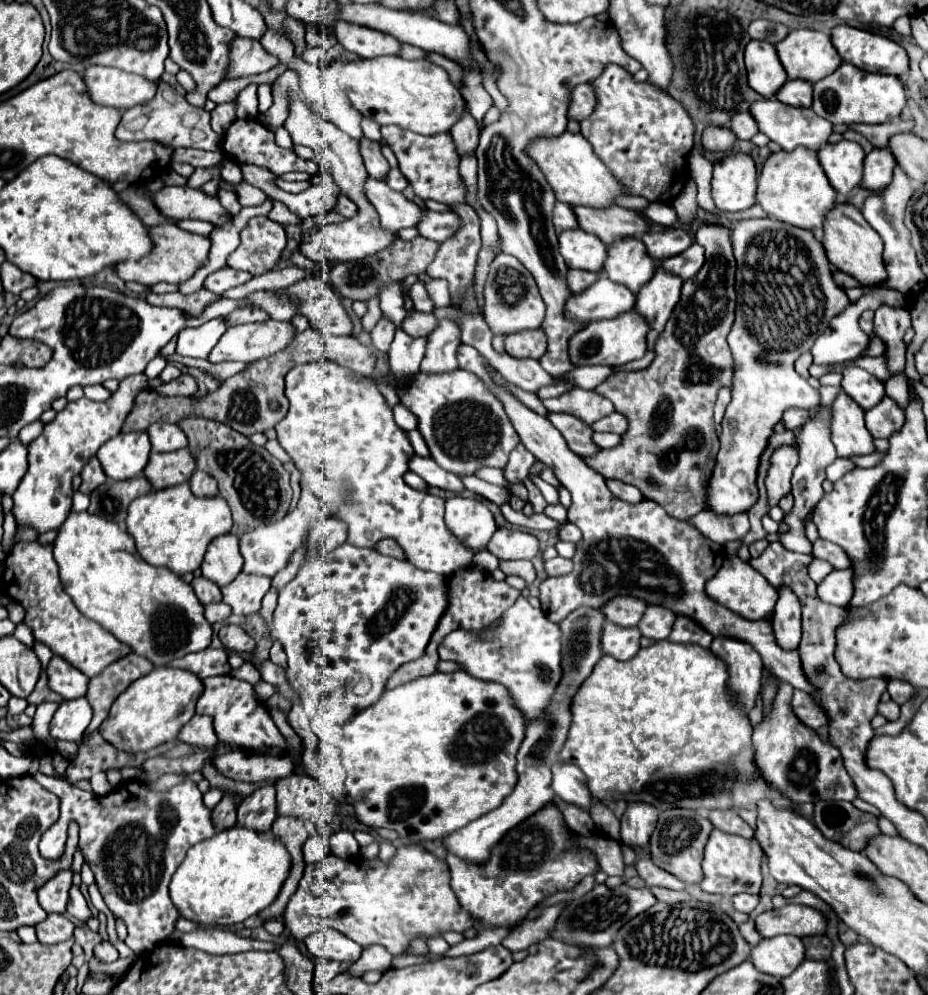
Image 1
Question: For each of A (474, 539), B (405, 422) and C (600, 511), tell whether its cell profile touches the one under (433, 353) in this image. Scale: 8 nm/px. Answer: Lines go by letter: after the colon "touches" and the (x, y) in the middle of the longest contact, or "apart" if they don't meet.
A: apart
B: apart
C: touches (456, 357)

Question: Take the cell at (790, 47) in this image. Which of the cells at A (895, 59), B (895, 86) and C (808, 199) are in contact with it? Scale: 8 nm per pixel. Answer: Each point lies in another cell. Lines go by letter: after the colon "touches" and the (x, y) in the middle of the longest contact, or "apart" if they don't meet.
A: touches (835, 47)
B: touches (828, 75)
C: apart

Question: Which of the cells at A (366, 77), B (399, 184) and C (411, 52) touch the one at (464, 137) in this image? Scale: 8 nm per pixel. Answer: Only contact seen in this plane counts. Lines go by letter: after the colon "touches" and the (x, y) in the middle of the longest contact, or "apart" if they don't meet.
A: touches (458, 118)
B: apart
C: apart

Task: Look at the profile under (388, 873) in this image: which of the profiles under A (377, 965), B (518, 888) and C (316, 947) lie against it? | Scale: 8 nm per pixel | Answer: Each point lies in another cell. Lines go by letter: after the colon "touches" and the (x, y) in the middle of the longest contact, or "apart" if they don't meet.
A: touches (380, 945)
B: touches (455, 895)
C: touches (337, 931)

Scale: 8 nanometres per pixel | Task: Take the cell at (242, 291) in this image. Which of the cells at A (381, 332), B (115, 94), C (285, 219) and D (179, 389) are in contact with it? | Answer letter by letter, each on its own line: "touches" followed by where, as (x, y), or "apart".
A: apart
B: apart
C: apart
D: apart

